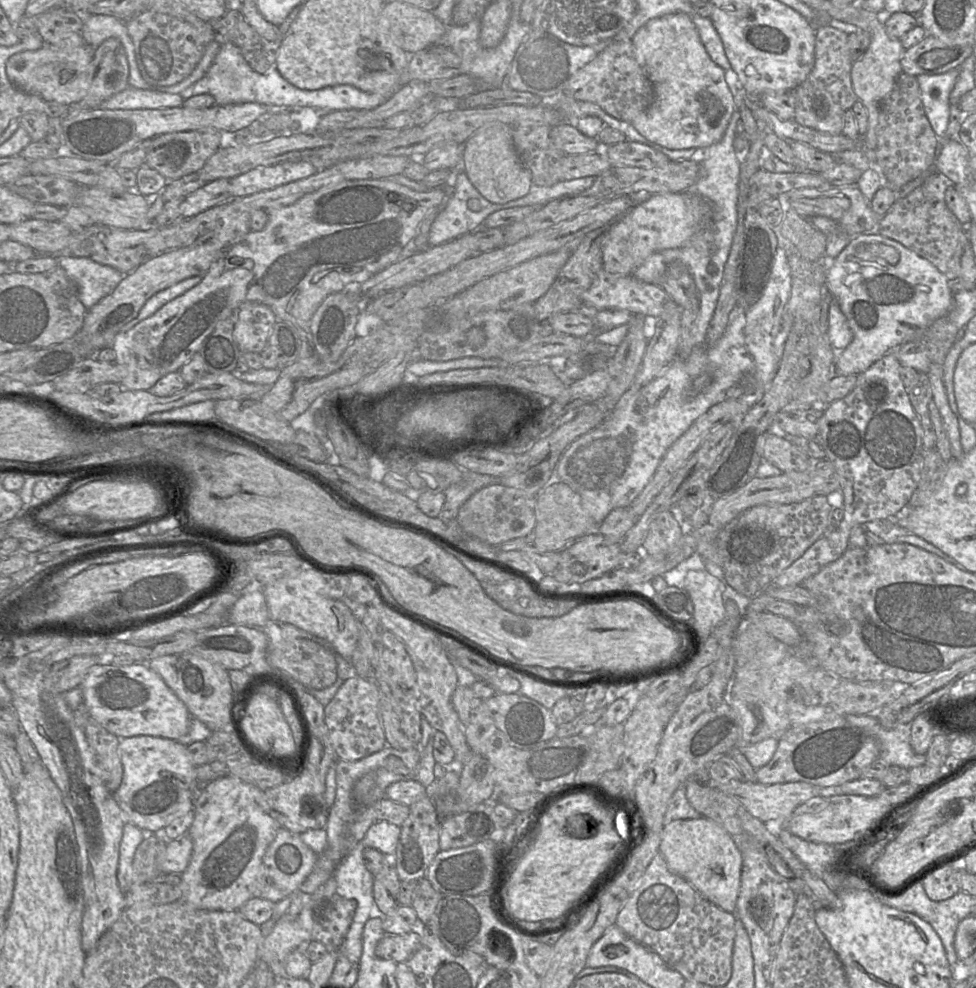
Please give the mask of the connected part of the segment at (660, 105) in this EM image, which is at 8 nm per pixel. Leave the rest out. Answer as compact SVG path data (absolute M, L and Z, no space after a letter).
M675 13L650 19L635 33L632 46L654 90L652 104L630 122L633 127L647 140L673 150L705 149L718 142L736 103L725 70L708 55L691 17Z

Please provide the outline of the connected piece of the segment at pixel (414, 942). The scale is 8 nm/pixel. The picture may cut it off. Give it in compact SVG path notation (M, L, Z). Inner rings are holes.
M416 932L406 934L385 934L377 943L377 957L401 963L410 959L421 947L421 936Z

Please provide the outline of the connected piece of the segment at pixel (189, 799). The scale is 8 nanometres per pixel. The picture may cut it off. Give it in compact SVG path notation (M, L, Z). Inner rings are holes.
M149 735L119 739L123 776L114 798L123 812L125 822L152 832L163 831L173 820L194 810L200 783L187 746L175 740Z

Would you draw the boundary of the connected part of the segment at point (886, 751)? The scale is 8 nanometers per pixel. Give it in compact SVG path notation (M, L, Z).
M877 713L848 714L845 719L852 725L870 733L879 744L879 758L888 765L897 765L906 769L926 763L926 755L917 754L910 744L912 723L885 728L877 719Z

